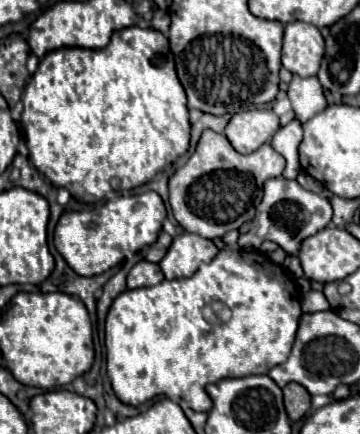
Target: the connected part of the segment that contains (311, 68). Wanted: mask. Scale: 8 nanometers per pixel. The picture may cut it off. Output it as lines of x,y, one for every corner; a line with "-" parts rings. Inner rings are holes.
290,22
284,30
282,66
302,78
316,76
324,56
324,38
320,30
306,22

